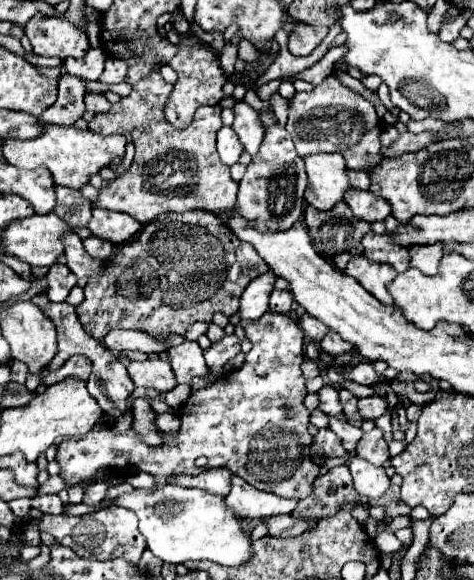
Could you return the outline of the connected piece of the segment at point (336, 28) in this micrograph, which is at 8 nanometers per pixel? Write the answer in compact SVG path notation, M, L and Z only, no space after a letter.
M339 23L331 25L331 27L329 27L329 35L323 39L323 43L321 43L321 45L319 45L311 55L307 55L307 57L295 57L295 55L289 53L287 34L283 30L279 30L276 35L276 42L281 49L279 49L279 53L277 53L273 65L269 67L269 71L254 81L251 85L251 89L256 92L260 86L269 83L271 79L293 77L293 75L301 73L303 69L309 69L311 65L315 65L315 63L317 63L317 61L319 61L319 59L329 51L329 47L331 47L333 39L339 35L339 31L341 31L341 25L339 25Z

